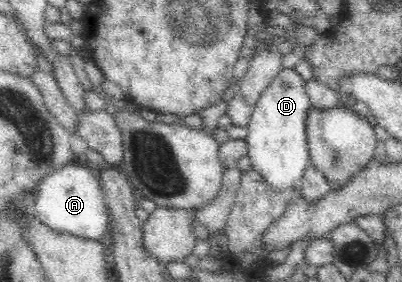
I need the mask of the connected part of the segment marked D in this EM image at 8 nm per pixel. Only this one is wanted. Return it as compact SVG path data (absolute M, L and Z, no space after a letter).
M281 69L261 93L247 128L251 169L274 190L299 190L305 170L310 166L306 126L312 105L305 92L305 81L293 69Z

